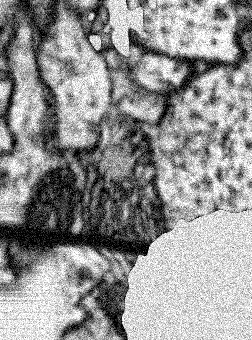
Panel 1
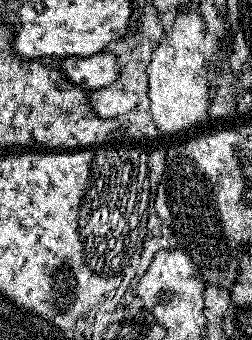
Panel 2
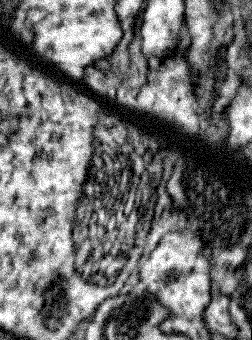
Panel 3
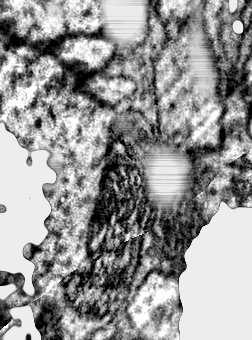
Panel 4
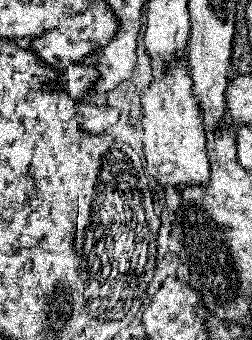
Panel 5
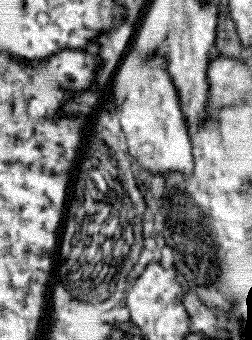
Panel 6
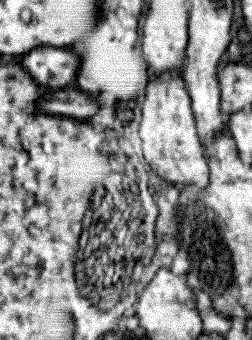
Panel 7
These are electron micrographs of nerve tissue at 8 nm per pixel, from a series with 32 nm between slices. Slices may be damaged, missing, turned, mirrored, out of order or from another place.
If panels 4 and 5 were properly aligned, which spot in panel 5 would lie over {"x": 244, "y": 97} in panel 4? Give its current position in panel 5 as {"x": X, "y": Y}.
{"x": 232, "y": 124}

